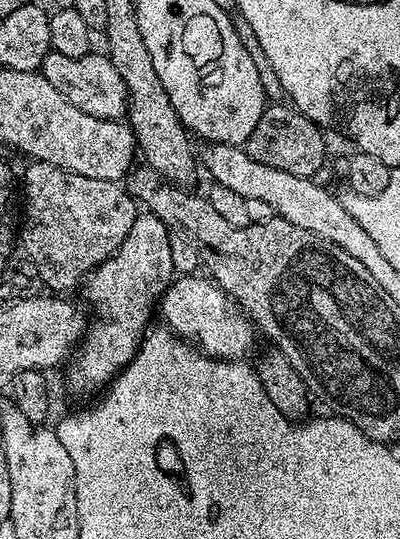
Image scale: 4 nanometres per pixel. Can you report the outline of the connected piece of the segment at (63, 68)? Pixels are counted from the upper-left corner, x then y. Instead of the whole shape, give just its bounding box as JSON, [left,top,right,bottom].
[40,51,128,120]

